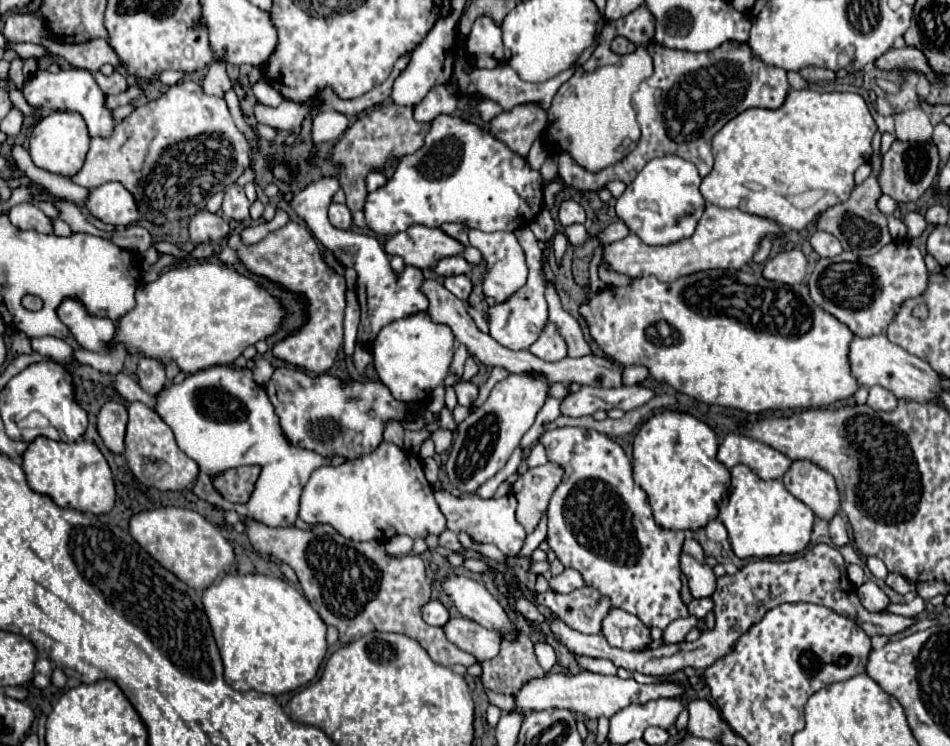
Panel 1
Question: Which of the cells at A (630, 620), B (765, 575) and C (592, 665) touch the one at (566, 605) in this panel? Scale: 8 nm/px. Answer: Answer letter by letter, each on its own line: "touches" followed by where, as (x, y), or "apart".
A: touches (604, 617)
B: touches (572, 627)
C: apart

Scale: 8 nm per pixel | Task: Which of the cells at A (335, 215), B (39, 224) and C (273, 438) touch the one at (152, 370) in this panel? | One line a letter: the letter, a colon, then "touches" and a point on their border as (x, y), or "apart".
A: apart
B: apart
C: touches (162, 388)

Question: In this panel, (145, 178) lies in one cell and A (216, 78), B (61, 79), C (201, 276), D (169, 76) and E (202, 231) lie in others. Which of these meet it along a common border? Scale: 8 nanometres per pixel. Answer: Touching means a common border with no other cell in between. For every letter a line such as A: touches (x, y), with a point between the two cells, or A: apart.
A: touches (208, 93)
B: touches (109, 135)
C: apart
D: touches (178, 82)
E: touches (196, 213)

